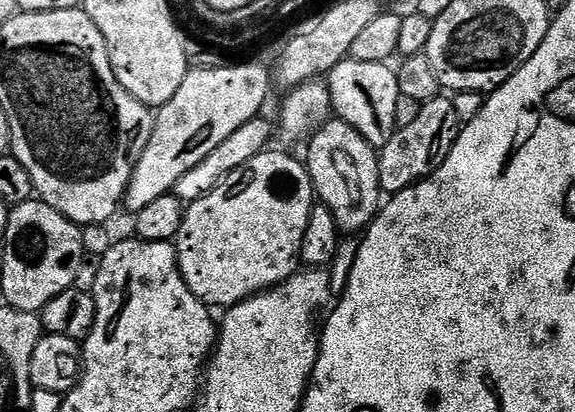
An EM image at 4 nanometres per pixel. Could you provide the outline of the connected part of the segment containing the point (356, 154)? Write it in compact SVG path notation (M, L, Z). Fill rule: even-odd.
M336 117L324 122L311 135L306 146L305 165L316 199L327 206L329 212L333 212L333 220L337 220L344 235L355 236L366 231L381 209L379 156L376 147L368 144L357 132L357 128Z

